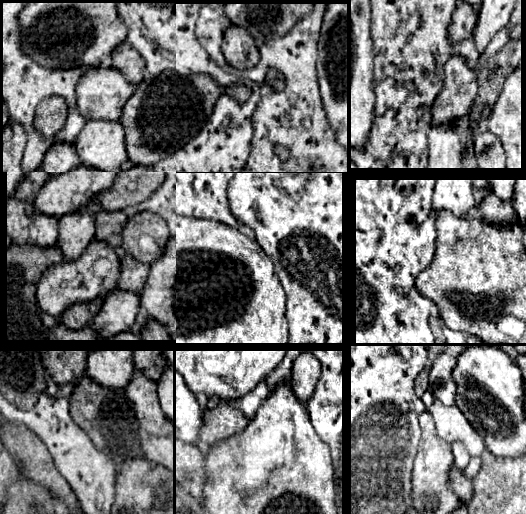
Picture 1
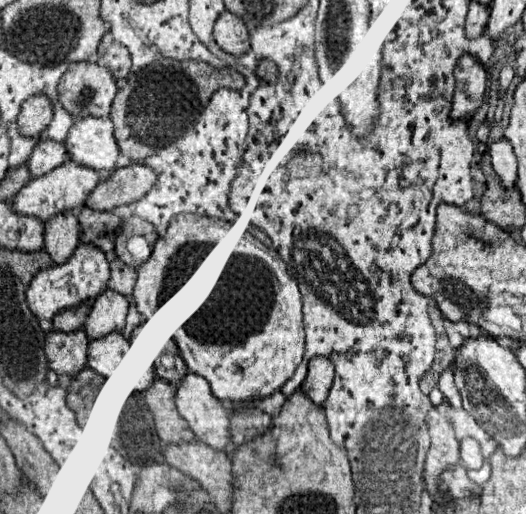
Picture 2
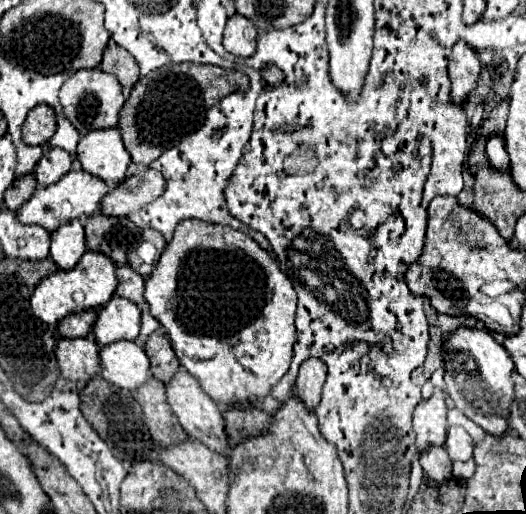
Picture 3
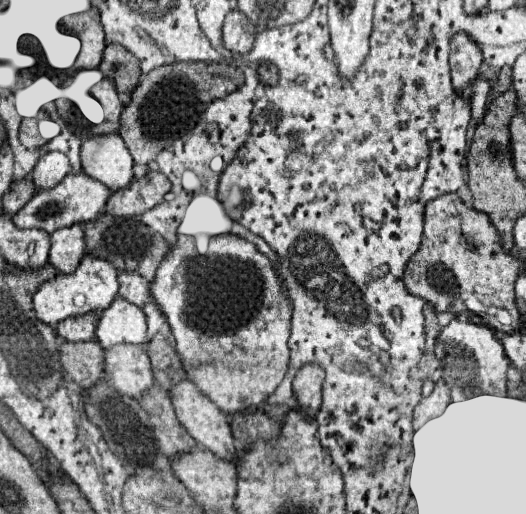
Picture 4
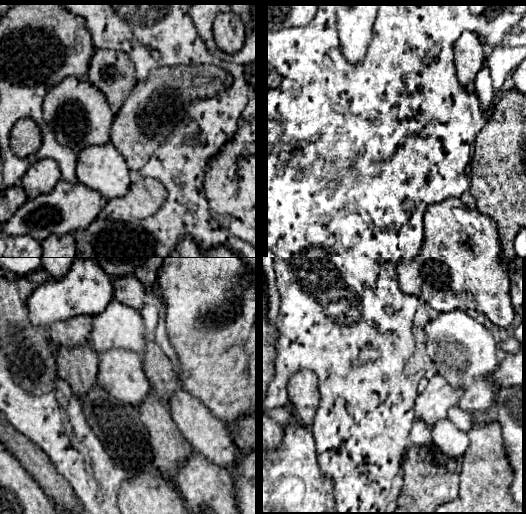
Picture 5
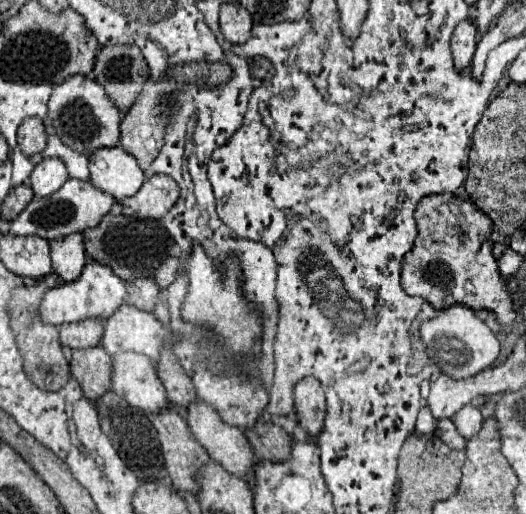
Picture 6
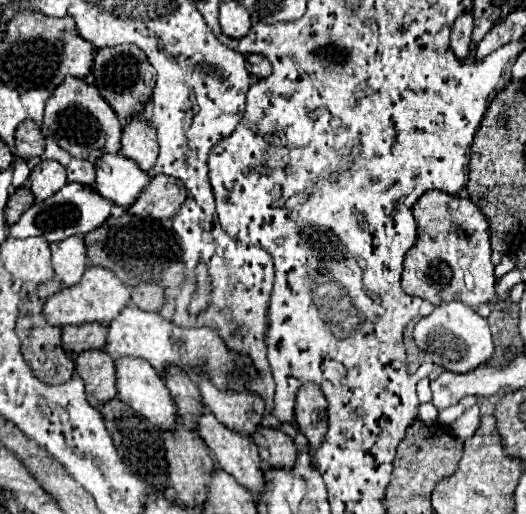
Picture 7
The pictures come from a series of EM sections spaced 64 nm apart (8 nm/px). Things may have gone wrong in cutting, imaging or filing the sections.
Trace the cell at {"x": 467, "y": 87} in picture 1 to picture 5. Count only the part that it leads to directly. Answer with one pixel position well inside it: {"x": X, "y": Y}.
{"x": 469, "y": 55}

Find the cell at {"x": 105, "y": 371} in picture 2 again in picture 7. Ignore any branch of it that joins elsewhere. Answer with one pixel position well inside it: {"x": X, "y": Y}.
{"x": 137, "y": 383}

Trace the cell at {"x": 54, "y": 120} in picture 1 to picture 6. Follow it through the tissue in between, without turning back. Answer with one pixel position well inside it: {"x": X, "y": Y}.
{"x": 32, "y": 135}

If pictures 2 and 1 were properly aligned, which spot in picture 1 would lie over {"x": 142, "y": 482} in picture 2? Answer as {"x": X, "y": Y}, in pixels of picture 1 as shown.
{"x": 127, "y": 482}

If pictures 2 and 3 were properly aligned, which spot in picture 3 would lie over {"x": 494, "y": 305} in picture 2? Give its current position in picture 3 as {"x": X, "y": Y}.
{"x": 490, "y": 302}

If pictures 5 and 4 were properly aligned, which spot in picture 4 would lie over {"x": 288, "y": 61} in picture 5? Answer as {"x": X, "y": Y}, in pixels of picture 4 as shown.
{"x": 284, "y": 56}

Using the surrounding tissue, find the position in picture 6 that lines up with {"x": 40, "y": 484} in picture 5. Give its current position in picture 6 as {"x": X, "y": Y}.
{"x": 49, "y": 484}

